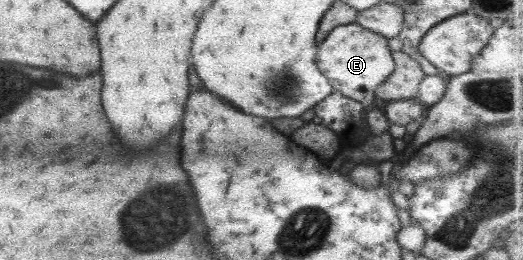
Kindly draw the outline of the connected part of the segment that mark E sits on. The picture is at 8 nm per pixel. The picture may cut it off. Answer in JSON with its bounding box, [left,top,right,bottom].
[315,22,394,110]

